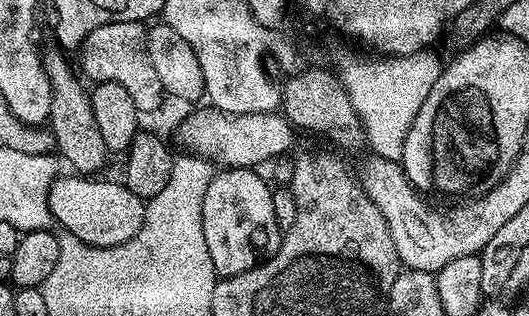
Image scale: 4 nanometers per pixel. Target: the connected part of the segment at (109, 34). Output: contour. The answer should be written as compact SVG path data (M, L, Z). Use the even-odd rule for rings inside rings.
M113 22L112 24L100 24L100 28L92 28L92 32L88 32L88 36L82 42L80 49L77 51L77 65L82 65L81 73L87 79L91 78L91 83L115 82L120 84L120 88L128 91L128 96L132 96L132 104L136 104L136 108L143 114L150 114L153 110L158 110L162 106L162 98L164 99L164 91L160 80L156 76L156 71L152 69L152 60L148 60L148 52L146 51L146 31L147 27L140 22Z

